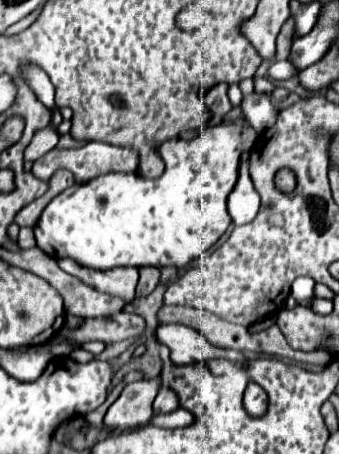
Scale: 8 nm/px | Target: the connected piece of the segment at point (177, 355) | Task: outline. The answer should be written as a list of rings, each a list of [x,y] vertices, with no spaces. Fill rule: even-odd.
[[[159,325],[155,335],[157,335],[159,343],[163,343],[171,349],[171,361],[175,361],[177,365],[187,365],[217,358],[241,363],[243,367],[247,365],[247,359],[243,353],[209,345],[195,329],[185,327],[185,325]]]

